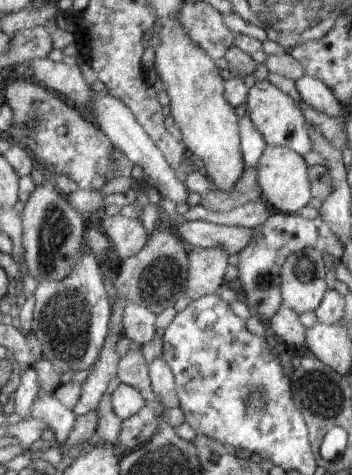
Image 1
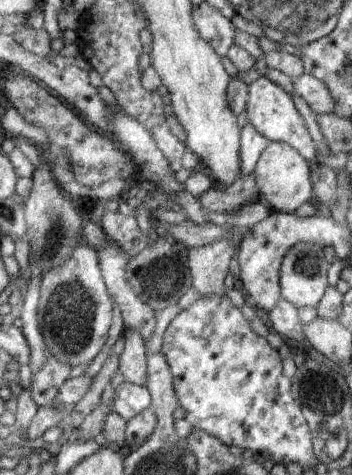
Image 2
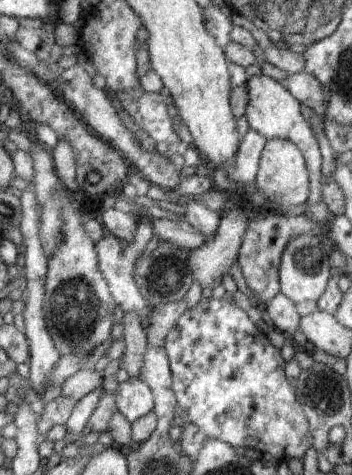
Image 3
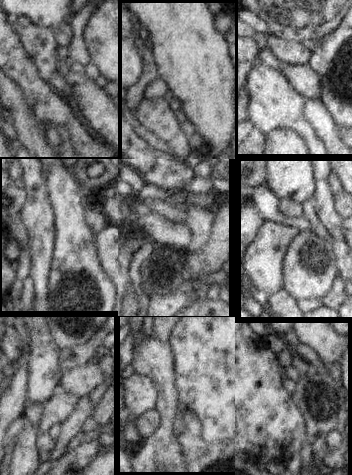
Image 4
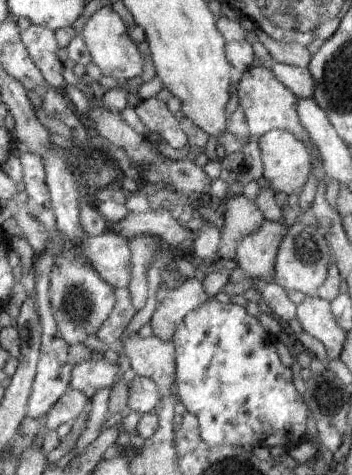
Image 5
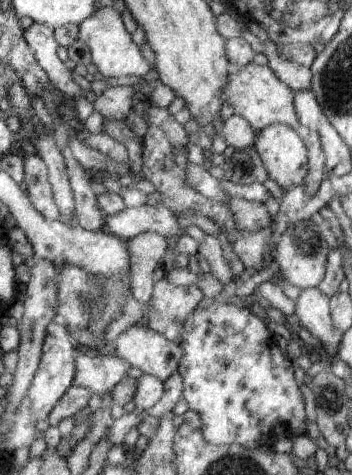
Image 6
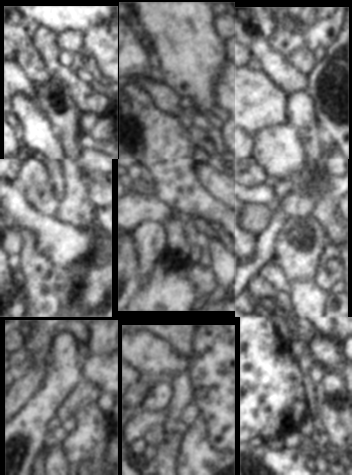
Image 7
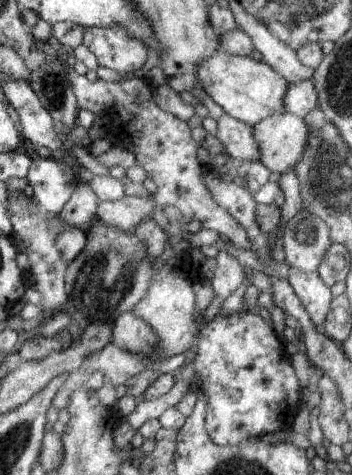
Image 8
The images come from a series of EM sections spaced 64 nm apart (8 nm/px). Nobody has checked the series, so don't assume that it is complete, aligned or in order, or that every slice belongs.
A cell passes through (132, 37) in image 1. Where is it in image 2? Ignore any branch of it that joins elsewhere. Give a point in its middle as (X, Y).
(109, 39)

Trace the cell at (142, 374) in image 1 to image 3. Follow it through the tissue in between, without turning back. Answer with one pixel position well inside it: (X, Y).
(136, 343)

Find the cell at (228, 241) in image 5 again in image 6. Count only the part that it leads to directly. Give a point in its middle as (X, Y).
(251, 217)

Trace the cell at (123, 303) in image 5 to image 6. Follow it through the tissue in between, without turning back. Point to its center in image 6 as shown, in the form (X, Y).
(170, 307)

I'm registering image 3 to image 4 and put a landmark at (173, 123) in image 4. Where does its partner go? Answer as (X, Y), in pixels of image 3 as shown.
(169, 121)

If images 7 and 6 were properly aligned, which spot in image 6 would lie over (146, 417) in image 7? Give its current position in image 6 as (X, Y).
(142, 409)

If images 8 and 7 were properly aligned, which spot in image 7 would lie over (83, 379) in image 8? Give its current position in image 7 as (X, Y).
(88, 382)

